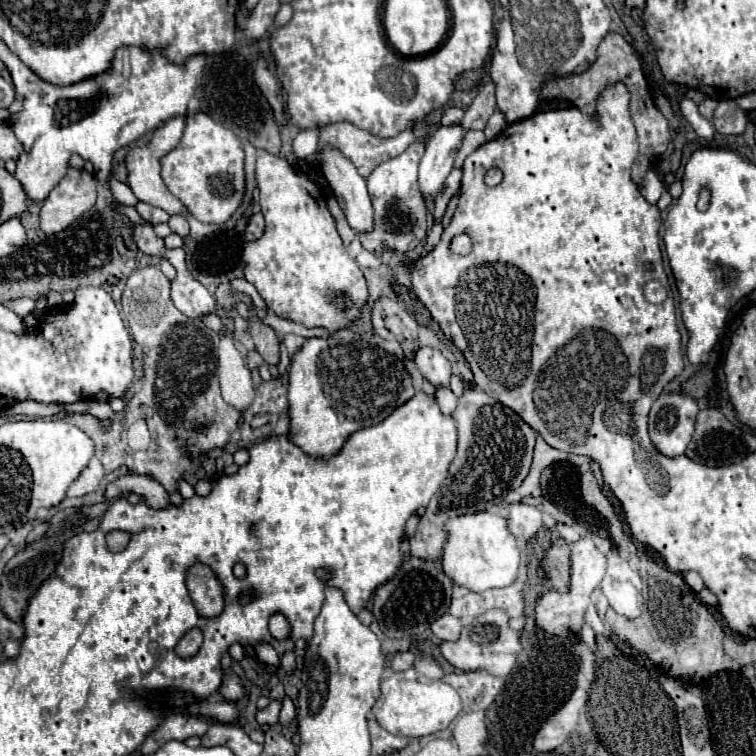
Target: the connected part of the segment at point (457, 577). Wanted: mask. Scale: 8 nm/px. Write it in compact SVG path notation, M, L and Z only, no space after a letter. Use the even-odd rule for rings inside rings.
M474 513L450 519L446 523L448 543L442 553L444 573L470 591L486 591L492 587L508 587L518 579L522 553L508 529L508 519L496 513Z

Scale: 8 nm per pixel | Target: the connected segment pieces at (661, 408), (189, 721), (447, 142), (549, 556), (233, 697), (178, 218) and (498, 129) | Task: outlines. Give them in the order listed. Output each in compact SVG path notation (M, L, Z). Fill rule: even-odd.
M662 393L654 401L648 417L648 431L656 449L668 457L684 455L694 433L696 415L698 405L692 397Z
M168 713L164 717L164 721L144 739L140 753L148 755L158 751L164 743L176 739L176 741L184 741L188 737L202 737L208 729L208 723L204 719L198 717L186 717L186 715L176 715L176 713Z
M460 123L454 125L440 125L436 133L426 143L426 153L420 161L420 189L426 199L438 195L444 179L454 167L454 157L462 147L462 139L466 129Z
M556 539L552 543L552 547L548 549L544 561L542 561L542 567L548 575L548 581L550 585L564 593L568 591L570 587L570 547L562 541L562 539Z
M228 675L226 681L222 681L218 693L222 695L224 701L238 701L244 697L244 687L242 687L242 679L238 675Z
M172 215L170 217L170 221L168 221L168 225L170 225L170 229L174 231L174 233L178 233L182 239L184 237L188 237L188 221L186 221L186 217L182 217L182 215Z
M496 110L484 128L487 142L496 138L505 129L507 123L500 111Z

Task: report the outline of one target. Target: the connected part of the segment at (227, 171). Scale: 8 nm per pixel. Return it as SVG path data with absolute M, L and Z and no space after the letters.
M196 109L194 117L186 119L180 143L160 159L160 175L170 193L180 199L198 221L222 225L242 205L246 193L244 157L242 141L234 131Z

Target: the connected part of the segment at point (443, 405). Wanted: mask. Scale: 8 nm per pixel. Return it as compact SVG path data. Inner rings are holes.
M436 387L436 399L444 415L452 415L456 409L456 395L450 391L450 387Z

